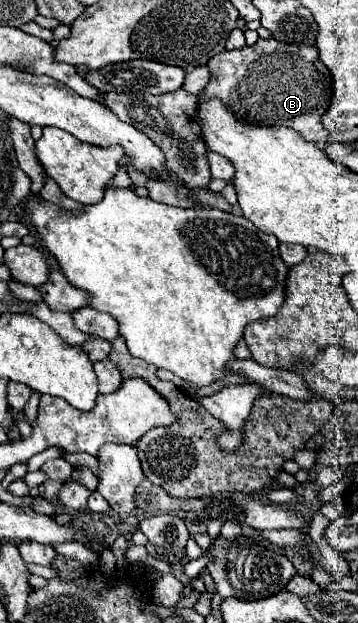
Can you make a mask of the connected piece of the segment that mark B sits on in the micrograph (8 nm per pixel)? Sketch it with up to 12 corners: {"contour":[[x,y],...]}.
{"contour":[[274,38],[208,62],[198,102],[324,144],[332,74]]}

